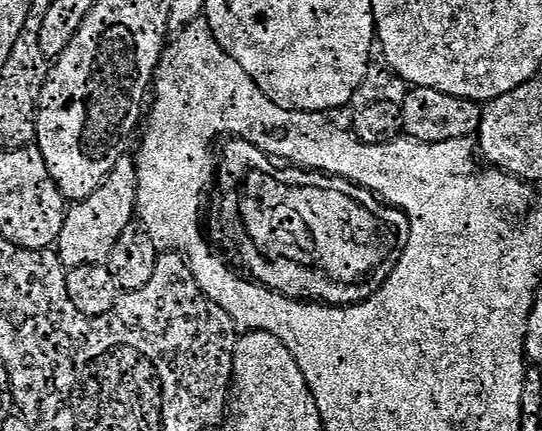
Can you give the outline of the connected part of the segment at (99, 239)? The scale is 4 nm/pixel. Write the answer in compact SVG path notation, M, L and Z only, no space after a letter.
M124 152L111 163L108 176L88 197L75 201L66 211L58 233L56 253L66 268L105 263L114 253L114 245L136 218L138 205L138 167L133 155Z

